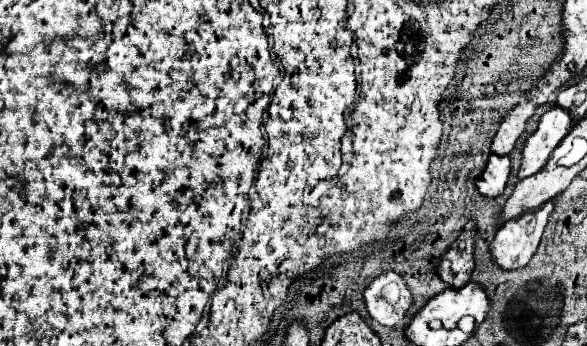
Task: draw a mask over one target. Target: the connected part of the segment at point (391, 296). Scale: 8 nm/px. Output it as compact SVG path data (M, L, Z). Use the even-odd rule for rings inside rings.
M397 272L377 276L363 292L365 308L373 320L383 326L395 326L405 318L413 298Z

